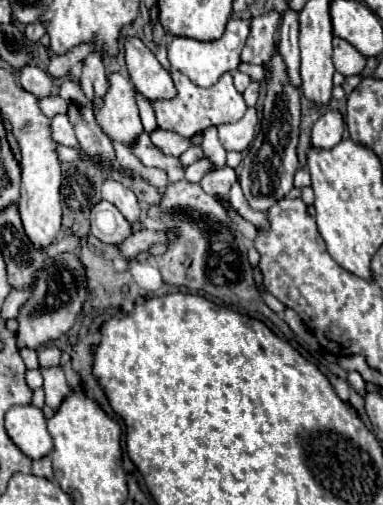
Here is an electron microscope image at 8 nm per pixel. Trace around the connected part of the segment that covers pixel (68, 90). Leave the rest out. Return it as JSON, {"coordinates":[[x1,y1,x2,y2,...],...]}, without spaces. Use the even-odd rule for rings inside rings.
{"coordinates":[[63,79,61,85,59,85,59,97,63,97,65,101,71,101,71,103,85,103,91,107,91,103,85,99,81,87,77,83,73,83,71,79]]}

